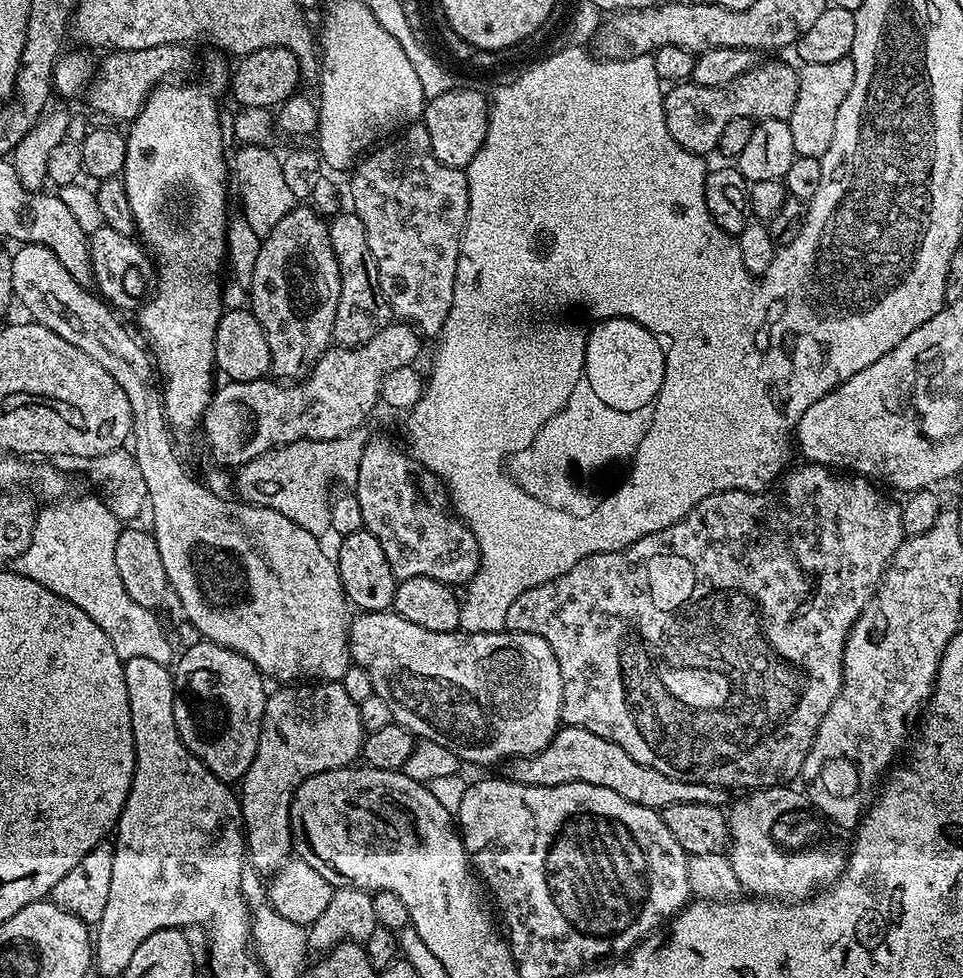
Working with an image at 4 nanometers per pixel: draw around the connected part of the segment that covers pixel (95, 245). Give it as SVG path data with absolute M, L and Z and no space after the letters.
M107 226L91 232L88 242L92 279L100 299L116 310L139 309L150 295L150 281L154 276L154 264L145 249L129 233Z

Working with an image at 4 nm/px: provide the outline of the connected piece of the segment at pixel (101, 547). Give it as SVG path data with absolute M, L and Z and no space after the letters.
M100 496L68 499L61 498L37 511L30 546L12 560L11 571L34 578L38 586L46 586L46 590L66 598L66 602L74 602L78 610L86 610L86 615L101 628L102 634L114 642L120 660L150 658L150 662L171 665L174 660L172 644L157 613L138 606L138 602L126 594L126 586L122 586L122 578L118 575L114 546L122 522Z

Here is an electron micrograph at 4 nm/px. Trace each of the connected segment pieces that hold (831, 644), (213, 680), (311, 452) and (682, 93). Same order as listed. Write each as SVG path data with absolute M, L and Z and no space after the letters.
M807 462L791 468L763 492L726 490L710 494L710 498L702 498L690 514L666 526L666 530L646 534L638 538L638 542L617 552L590 554L582 558L582 562L570 566L566 574L558 574L558 578L514 598L510 610L506 610L506 629L538 634L538 638L546 638L550 650L554 650L554 658L558 658L558 670L562 674L560 719L567 727L590 730L590 734L598 734L598 738L606 738L622 746L634 762L654 766L654 770L662 770L662 774L670 774L670 778L678 778L688 784L698 782L715 784L725 790L755 790L784 786L799 777L803 759L814 742L819 723L842 686L843 650L847 636L905 534L900 504L887 500L868 477L841 474L823 464Z
M201 639L199 643L190 645L181 656L179 653L174 679L181 693L189 692L200 700L177 698L174 722L182 742L208 767L210 774L232 786L243 780L258 750L264 707L269 697L264 692L266 677L250 658L213 640Z
M363 431L348 432L333 440L299 440L273 447L266 454L240 465L235 495L245 504L278 510L290 522L323 537L330 529L330 491L332 480L355 481L358 462L366 443Z
M768 58L765 62L756 63L746 74L738 74L734 82L726 82L726 86L698 86L691 82L673 84L664 92L664 113L666 114L666 130L670 130L670 138L678 142L687 152L697 154L709 154L717 151L716 143L722 138L722 130L728 123L734 122L734 118L750 118L758 120L787 120L798 102L798 78L799 71L780 60Z

